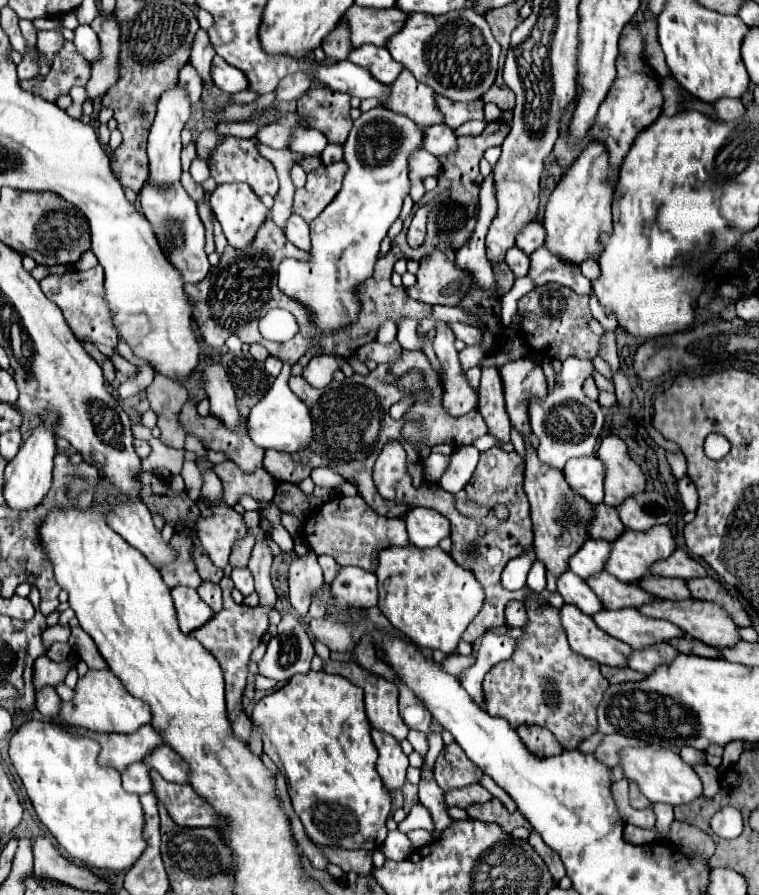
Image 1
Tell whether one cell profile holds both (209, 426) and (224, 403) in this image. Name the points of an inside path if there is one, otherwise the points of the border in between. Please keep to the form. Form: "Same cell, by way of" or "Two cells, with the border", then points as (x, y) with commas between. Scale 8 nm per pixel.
Two cells, with the border (211, 414), (220, 418), (232, 429), (236, 429), (240, 421), (243, 420)

